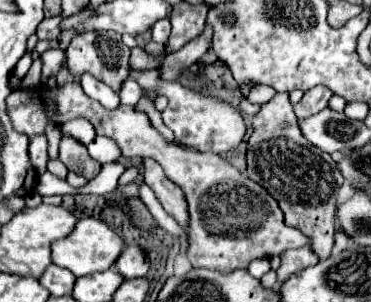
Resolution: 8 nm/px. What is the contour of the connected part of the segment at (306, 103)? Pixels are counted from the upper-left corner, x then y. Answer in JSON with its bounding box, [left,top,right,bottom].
[294,87,332,119]

